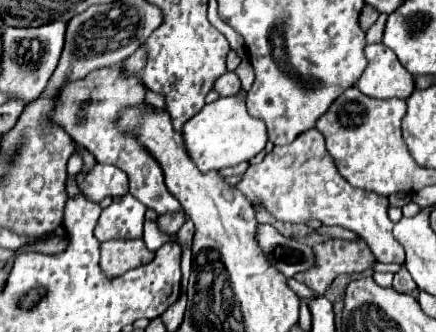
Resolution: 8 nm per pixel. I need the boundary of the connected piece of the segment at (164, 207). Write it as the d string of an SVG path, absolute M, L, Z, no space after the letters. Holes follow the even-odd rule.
M115 66L115 68L99 68L93 74L85 76L83 80L77 80L77 82L73 82L73 84L69 84L65 88L65 92L61 94L61 104L51 114L51 120L57 122L59 126L63 126L65 132L75 142L83 144L97 158L99 164L113 164L113 166L121 168L123 172L127 172L127 176L129 176L129 194L133 194L147 208L155 210L157 214L183 212L181 204L177 202L177 198L173 198L169 194L169 190L165 188L163 172L157 166L157 162L151 158L151 154L147 154L147 150L143 150L143 146L131 134L121 134L115 128L117 112L121 108L133 106L137 102L139 104L145 102L145 90L143 90L141 78L137 74L125 78L119 66ZM83 100L91 100L91 104L89 104L85 122L79 124L77 122L77 108L79 108L79 102L83 102Z

